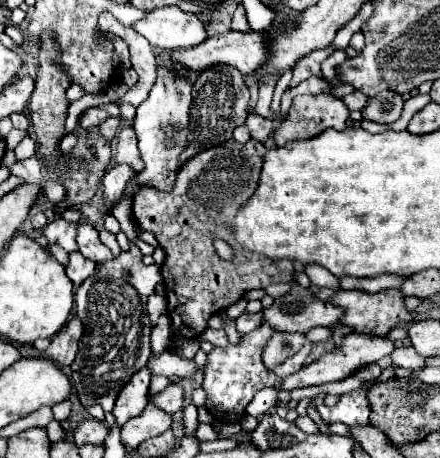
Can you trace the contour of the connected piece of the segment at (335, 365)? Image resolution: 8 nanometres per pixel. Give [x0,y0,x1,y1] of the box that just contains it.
[276,334,394,392]

